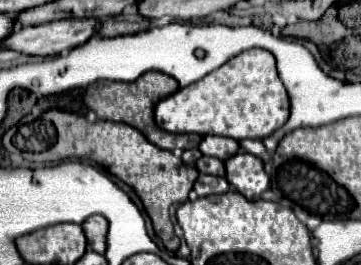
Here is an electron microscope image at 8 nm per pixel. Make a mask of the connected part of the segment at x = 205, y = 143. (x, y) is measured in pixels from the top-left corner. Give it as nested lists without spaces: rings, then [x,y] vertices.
[[[207,135],[207,137],[203,137],[199,149],[205,155],[217,157],[221,161],[227,161],[229,157],[239,153],[239,141],[235,141],[231,137],[221,137],[221,135]]]

